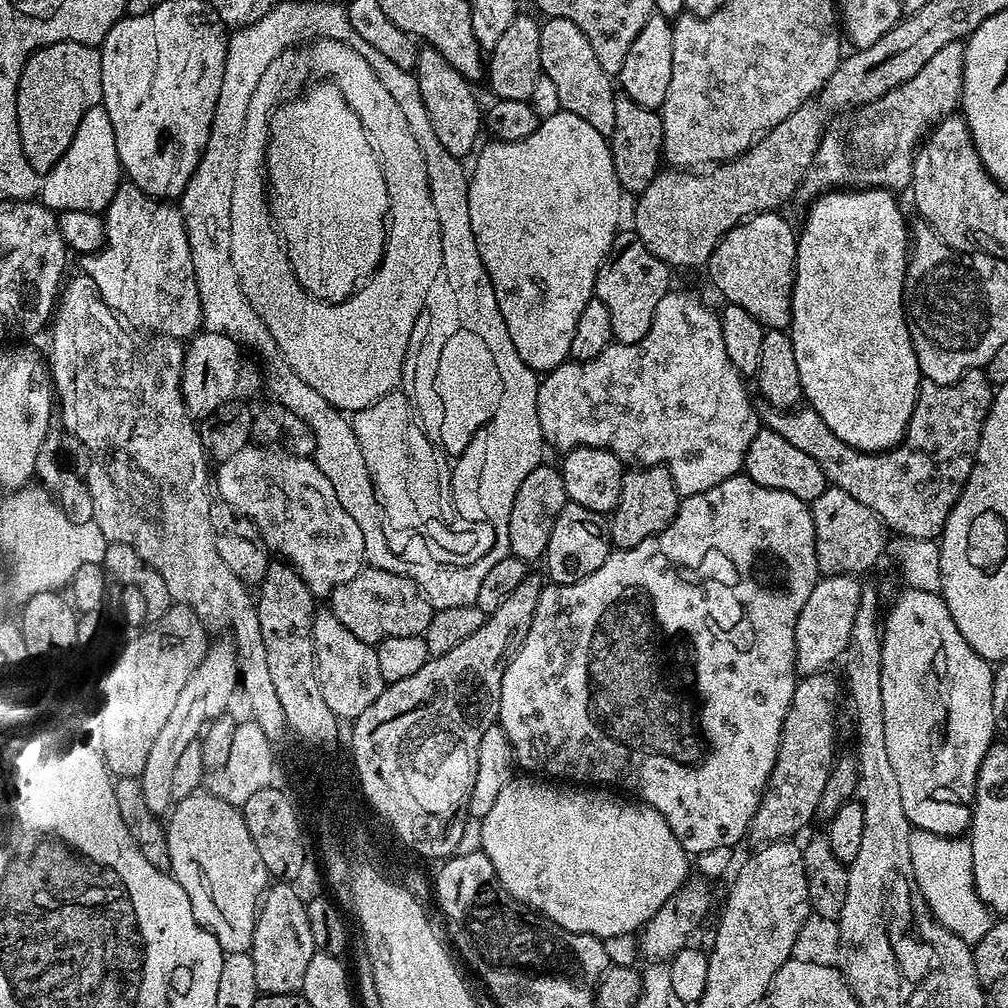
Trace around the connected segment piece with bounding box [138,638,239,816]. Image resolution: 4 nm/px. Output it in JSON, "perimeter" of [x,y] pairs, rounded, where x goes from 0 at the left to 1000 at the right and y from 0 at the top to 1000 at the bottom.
{"perimeter":[[[224,633],[211,636],[204,651],[181,681],[164,719],[157,724],[152,739],[149,740],[148,751],[137,771],[139,784],[145,802],[151,808],[159,810],[166,807],[171,800],[172,772],[177,755],[187,742],[193,739],[204,719],[227,703],[231,688],[235,688],[237,680],[237,663],[234,659],[233,640]]]}

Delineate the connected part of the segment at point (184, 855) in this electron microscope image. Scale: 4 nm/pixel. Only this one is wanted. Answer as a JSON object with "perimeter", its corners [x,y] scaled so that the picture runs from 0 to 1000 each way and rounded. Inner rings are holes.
{"perimeter":[[[191,788],[178,795],[170,803],[165,813],[167,831],[167,856],[169,867],[185,883],[192,911],[220,938],[223,946],[228,944],[246,944],[250,939],[254,907],[259,892],[267,880],[268,870],[260,851],[248,832],[248,823],[244,823],[242,807],[233,798],[220,796],[209,788]]]}

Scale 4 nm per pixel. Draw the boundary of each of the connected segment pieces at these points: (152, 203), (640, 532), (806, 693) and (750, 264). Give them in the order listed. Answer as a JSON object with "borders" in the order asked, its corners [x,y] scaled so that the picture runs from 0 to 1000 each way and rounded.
{"borders":[[[[130,185],[116,187],[113,196],[102,211],[103,244],[86,255],[85,272],[93,281],[100,298],[120,318],[132,321],[156,334],[182,338],[199,328],[198,297],[190,267],[187,234],[183,231],[183,215],[174,201],[152,198]]],[[[631,462],[620,467],[613,498],[605,509],[608,541],[612,545],[628,544],[633,542],[633,538],[641,538],[641,534],[652,532],[654,528],[661,526],[661,522],[665,522],[665,518],[671,513],[676,495],[662,464]]],[[[818,665],[816,667],[809,667],[807,671],[799,671],[793,676],[788,685],[788,692],[784,696],[784,704],[780,708],[778,713],[778,719],[776,720],[776,728],[774,729],[774,739],[772,740],[772,752],[768,756],[768,764],[764,768],[762,778],[758,781],[758,791],[754,793],[754,799],[750,802],[750,807],[746,813],[746,818],[742,820],[741,832],[747,833],[750,839],[757,839],[763,834],[777,834],[779,831],[786,831],[790,828],[789,825],[794,825],[801,819],[802,815],[806,815],[810,811],[810,805],[812,804],[812,796],[815,796],[815,784],[819,784],[819,776],[823,772],[823,764],[827,755],[830,753],[831,745],[829,746],[829,697],[833,694],[833,688],[835,692],[835,679],[834,676],[829,676],[824,671],[824,666]]],[[[773,209],[754,210],[751,214],[744,214],[741,218],[735,218],[710,242],[708,252],[702,258],[700,269],[706,277],[706,282],[719,295],[721,301],[728,304],[736,304],[740,312],[744,312],[757,321],[759,326],[781,326],[786,319],[786,285],[790,275],[790,240],[791,227],[785,226],[774,215]]]]}

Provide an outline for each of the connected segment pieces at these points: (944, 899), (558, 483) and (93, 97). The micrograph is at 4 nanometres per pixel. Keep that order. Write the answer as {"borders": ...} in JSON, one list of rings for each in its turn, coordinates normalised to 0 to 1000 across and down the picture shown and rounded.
{"borders":[[[[905,823],[902,827],[905,873],[910,886],[915,888],[925,910],[938,923],[954,931],[961,938],[976,930],[986,916],[986,906],[968,886],[964,862],[964,838],[959,832],[946,829],[932,829],[926,825]]],[[[537,458],[530,466],[526,466],[518,482],[514,482],[514,490],[510,490],[510,502],[506,502],[506,522],[503,525],[506,530],[505,549],[521,558],[535,557],[544,546],[550,517],[554,510],[558,510],[558,502],[563,499],[560,469],[555,463],[547,464],[544,458]]],[[[58,42],[39,48],[28,56],[19,75],[15,108],[18,109],[20,151],[33,174],[44,174],[54,166],[69,145],[83,113],[101,100],[101,62],[99,51],[94,45]]]]}

